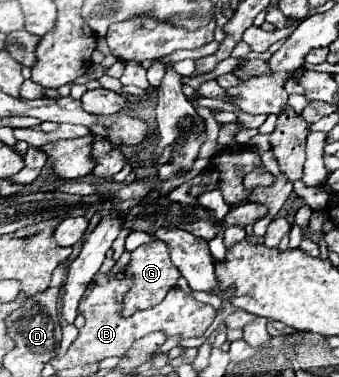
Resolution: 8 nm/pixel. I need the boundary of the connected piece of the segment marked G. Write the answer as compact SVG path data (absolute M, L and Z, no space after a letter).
M153 240L149 244L135 248L131 252L131 262L125 272L131 274L131 288L123 300L123 312L121 312L123 316L131 316L137 310L151 308L151 306L159 304L167 296L167 292L177 284L177 280L181 278L179 270L171 262L171 254L169 254L167 244L163 244L161 240Z

